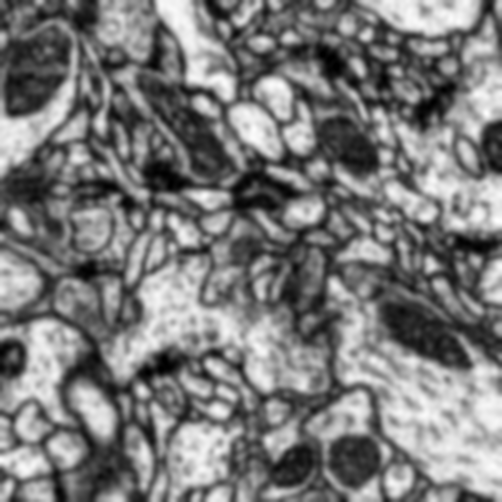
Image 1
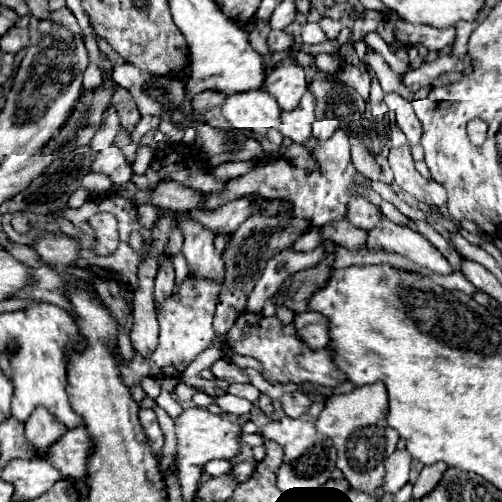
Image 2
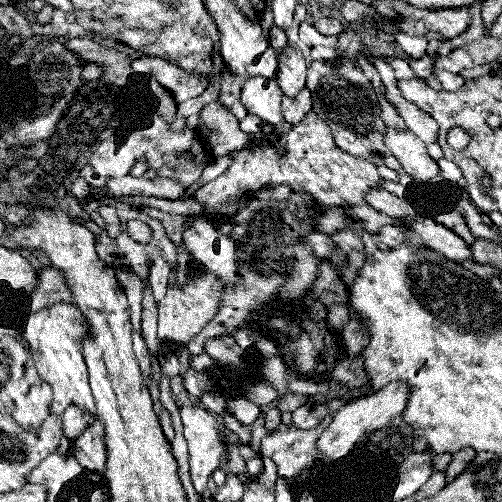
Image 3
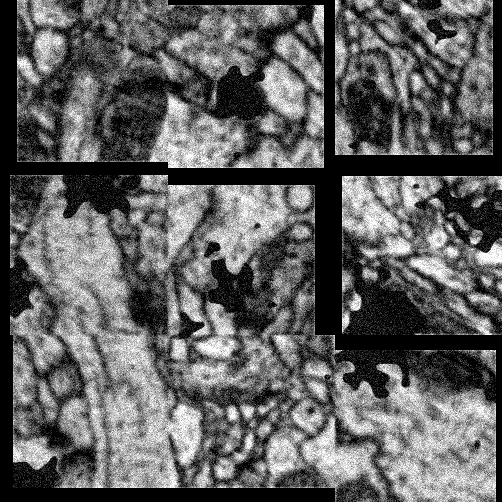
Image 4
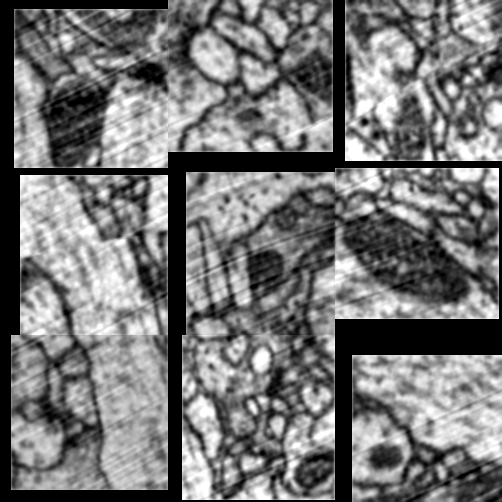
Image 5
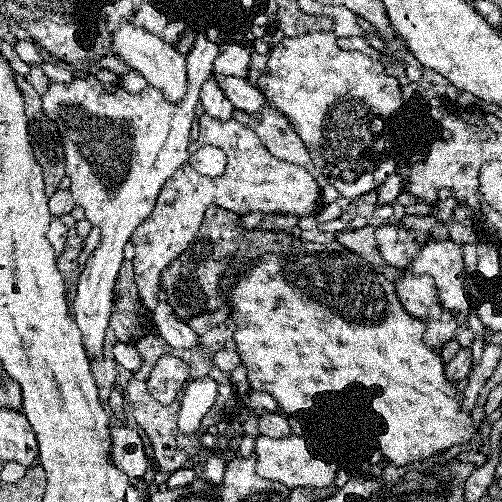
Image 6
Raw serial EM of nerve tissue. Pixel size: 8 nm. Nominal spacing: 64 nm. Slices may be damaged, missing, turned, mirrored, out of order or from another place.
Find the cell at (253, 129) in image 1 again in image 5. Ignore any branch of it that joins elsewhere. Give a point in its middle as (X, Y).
(217, 59)

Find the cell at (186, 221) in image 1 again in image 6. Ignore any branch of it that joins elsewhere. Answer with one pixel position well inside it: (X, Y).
(179, 335)

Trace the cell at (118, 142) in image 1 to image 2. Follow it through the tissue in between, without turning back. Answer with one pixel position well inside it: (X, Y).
(144, 159)

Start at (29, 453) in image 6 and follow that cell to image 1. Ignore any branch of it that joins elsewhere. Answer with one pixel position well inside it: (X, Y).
(69, 450)

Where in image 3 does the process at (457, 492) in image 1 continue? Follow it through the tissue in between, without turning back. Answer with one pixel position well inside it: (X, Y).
(460, 464)

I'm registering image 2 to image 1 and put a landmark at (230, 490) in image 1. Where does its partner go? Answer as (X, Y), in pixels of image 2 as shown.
(247, 469)

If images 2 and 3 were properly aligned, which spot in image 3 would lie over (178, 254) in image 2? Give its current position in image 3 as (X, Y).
(177, 237)

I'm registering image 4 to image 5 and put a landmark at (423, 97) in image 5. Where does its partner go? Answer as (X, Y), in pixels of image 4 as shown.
(440, 180)

